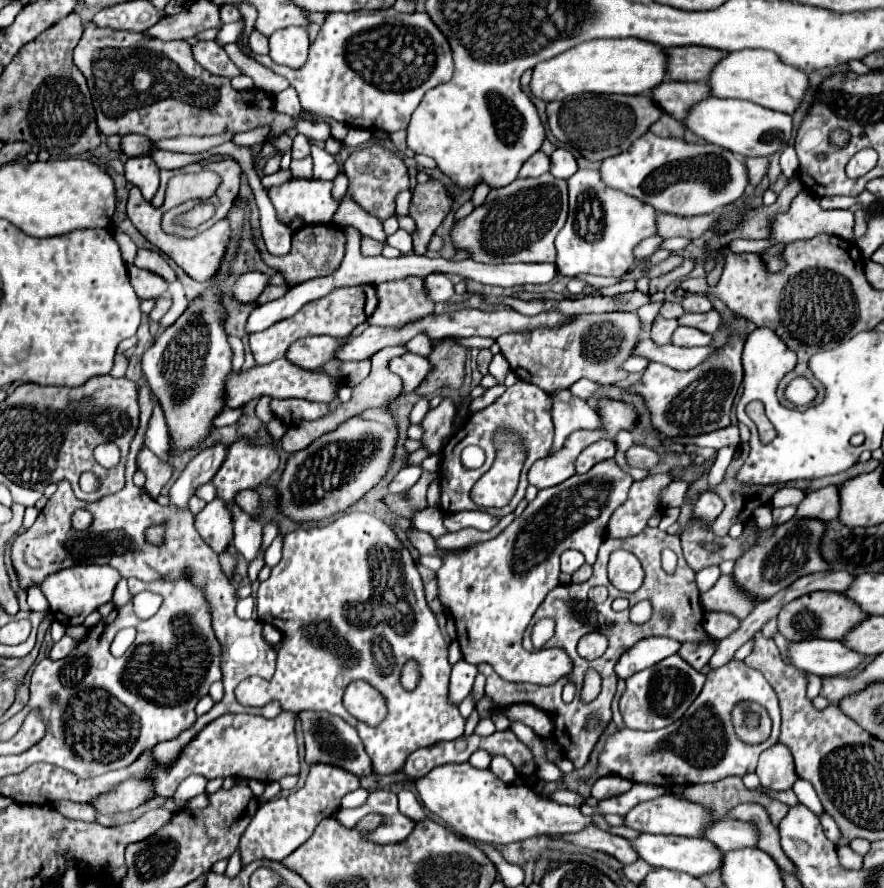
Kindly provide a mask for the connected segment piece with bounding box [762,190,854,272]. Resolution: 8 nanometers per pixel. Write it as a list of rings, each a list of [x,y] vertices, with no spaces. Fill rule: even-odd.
[[[802,190],[790,204],[790,210],[784,212],[784,214],[778,214],[774,218],[774,232],[772,232],[772,240],[776,240],[776,246],[762,252],[764,256],[764,262],[768,264],[768,268],[772,272],[784,268],[784,262],[780,262],[778,254],[782,252],[782,246],[794,242],[794,240],[808,240],[808,238],[814,238],[822,232],[826,234],[832,234],[832,236],[840,236],[840,238],[846,238],[846,240],[852,240],[852,226],[854,226],[854,214],[850,210],[824,210],[820,206],[820,198],[814,196],[812,192],[808,190]]]

